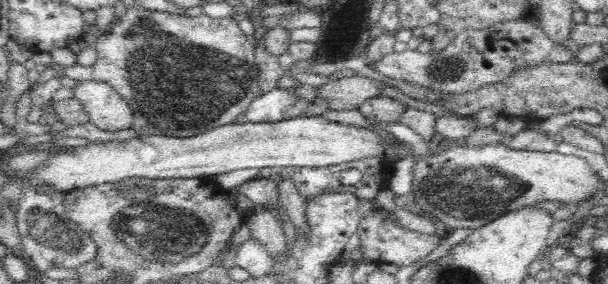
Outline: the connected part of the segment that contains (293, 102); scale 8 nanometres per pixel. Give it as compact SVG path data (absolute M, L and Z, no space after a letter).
M274 88L263 92L249 104L243 114L250 122L276 122L300 116L306 112L308 102L296 97L296 89Z

